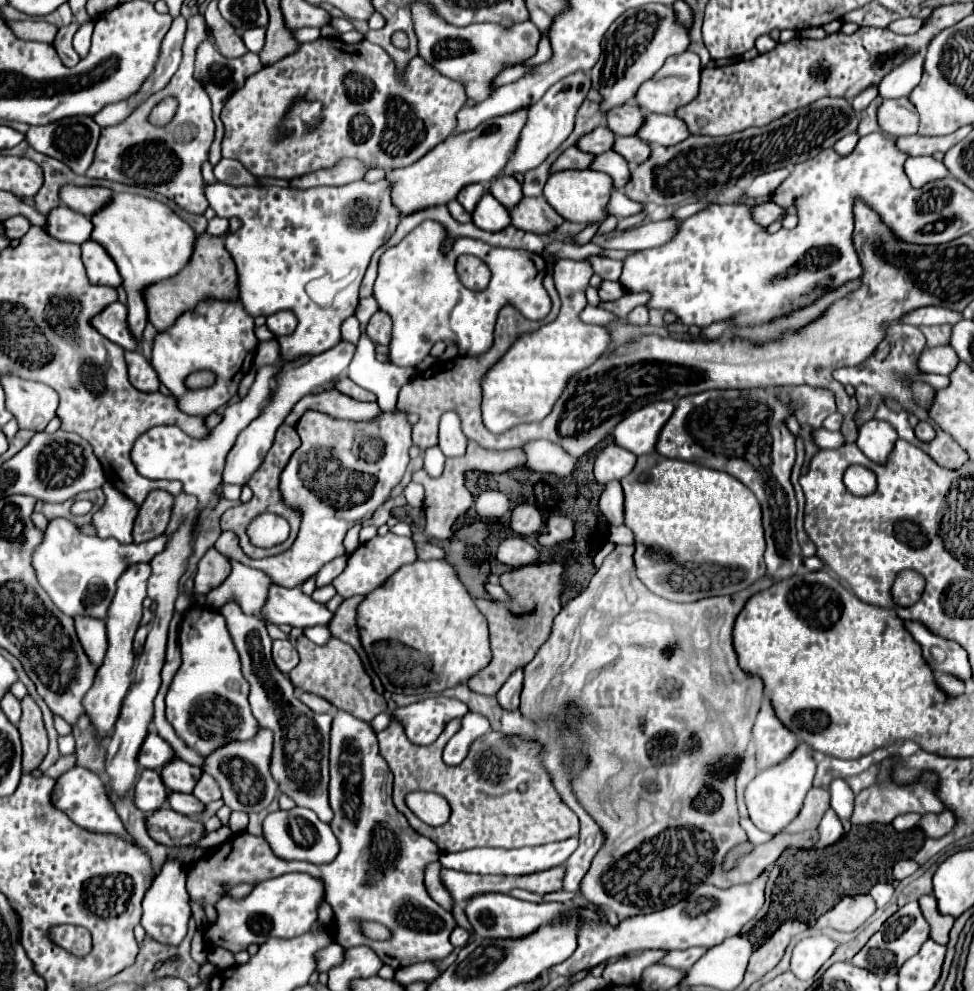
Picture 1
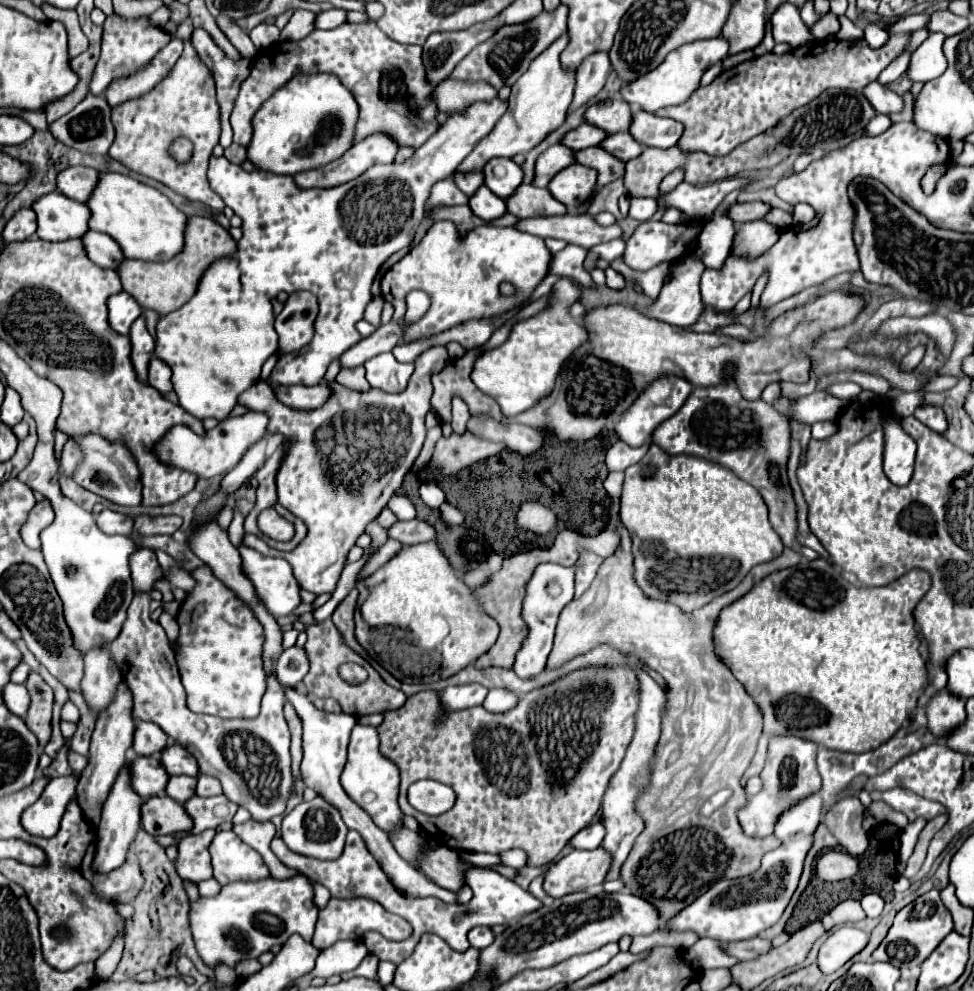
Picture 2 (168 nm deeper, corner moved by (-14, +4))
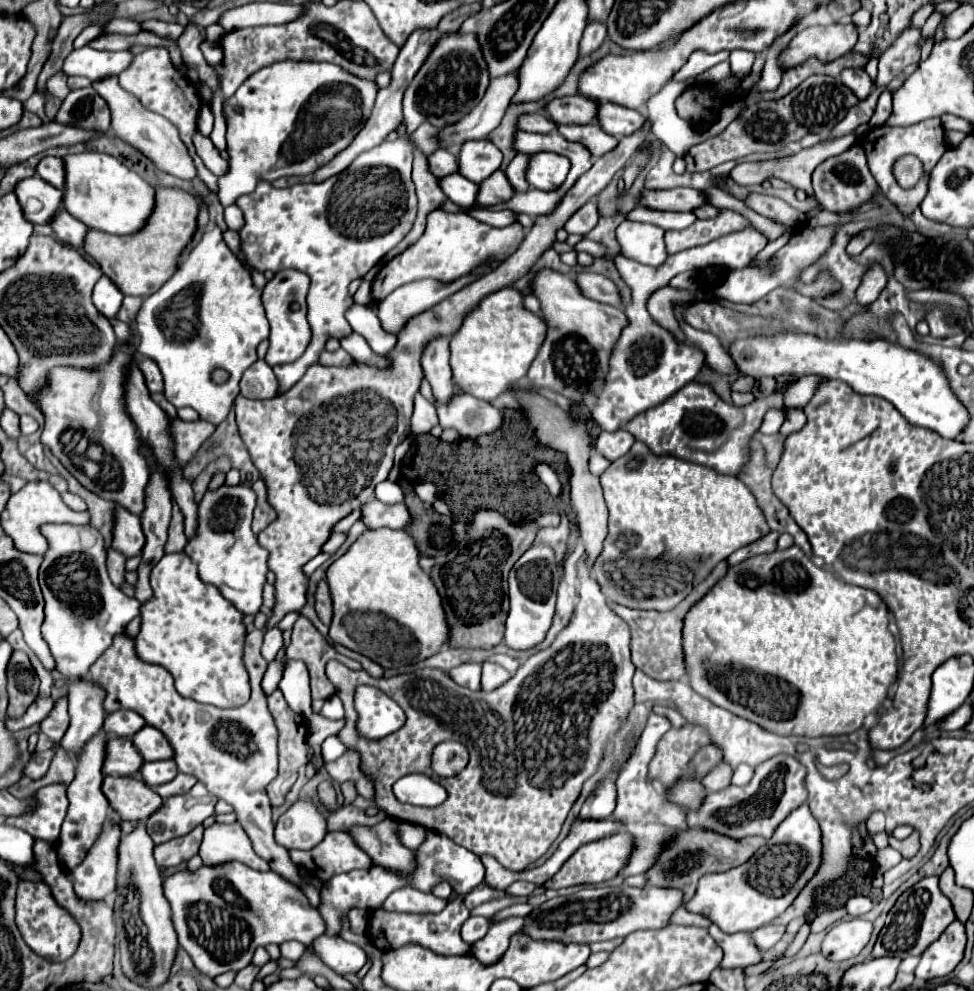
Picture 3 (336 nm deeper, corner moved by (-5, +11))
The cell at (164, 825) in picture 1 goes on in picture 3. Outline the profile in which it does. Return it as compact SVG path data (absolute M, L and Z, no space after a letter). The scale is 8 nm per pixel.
M105 776L103 794L121 820L129 822L145 822L155 810L159 810L159 806L163 806L163 798L137 776Z

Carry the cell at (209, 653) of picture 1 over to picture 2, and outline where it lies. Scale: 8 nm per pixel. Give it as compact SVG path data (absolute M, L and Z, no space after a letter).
M208 565L192 569L190 575L196 585L186 593L176 615L180 631L170 645L188 693L188 709L222 719L258 717L260 699L266 689L266 671L262 663L264 627L256 621L254 611L214 577Z

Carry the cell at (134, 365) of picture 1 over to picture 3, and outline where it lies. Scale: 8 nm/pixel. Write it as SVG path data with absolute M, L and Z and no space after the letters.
M143 358L141 364L139 364L139 368L141 368L143 376L145 376L145 384L147 384L149 392L151 392L151 394L163 392L163 378L161 378L161 372L159 372L159 368L155 366L155 362L151 362L149 358Z

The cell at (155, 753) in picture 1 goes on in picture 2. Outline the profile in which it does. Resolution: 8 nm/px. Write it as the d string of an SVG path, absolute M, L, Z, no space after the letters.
M138 723L134 733L134 745L132 749L136 755L154 755L164 751L164 745L168 745L168 737L164 737L164 731L158 725L152 723Z

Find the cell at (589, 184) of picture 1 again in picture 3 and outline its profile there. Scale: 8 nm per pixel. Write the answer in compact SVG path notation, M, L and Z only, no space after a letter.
M539 152L531 158L531 164L527 168L527 180L537 190L553 192L565 182L569 168L571 164L567 158L553 152Z

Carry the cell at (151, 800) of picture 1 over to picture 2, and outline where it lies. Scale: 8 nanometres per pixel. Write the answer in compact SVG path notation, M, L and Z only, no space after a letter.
M158 755L134 757L130 761L130 785L142 799L162 793L164 785L168 783L168 773L156 757Z

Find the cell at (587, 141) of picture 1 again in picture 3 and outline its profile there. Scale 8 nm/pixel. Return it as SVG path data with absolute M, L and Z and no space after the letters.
M529 114L519 118L519 128L525 132L537 132L537 134L549 134L557 130L557 124L551 122L551 118L541 116L541 114Z

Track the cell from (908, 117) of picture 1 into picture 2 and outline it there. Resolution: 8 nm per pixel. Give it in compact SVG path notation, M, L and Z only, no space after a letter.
M872 81L864 87L864 97L868 99L868 103L872 105L872 109L880 115L880 113L898 113L902 111L902 97L896 95L894 91L886 89L884 85L880 85L878 81Z

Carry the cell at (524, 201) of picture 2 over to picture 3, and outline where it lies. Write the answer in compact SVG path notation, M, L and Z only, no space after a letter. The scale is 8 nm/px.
M497 170L485 182L479 184L477 202L481 206L501 206L509 202L513 196L515 196L515 188L511 186L511 182L507 182L505 172Z

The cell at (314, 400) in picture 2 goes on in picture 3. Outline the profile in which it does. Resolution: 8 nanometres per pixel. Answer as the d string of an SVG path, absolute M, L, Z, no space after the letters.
M257 360L241 378L241 396L247 398L275 398L279 394L279 380L265 360Z

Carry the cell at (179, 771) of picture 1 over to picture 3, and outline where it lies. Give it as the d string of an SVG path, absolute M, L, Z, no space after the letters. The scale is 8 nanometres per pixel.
M145 726L143 730L139 730L133 736L133 744L135 744L135 748L139 750L139 754L143 756L145 762L171 760L175 756L167 738L159 730L155 730L153 726Z

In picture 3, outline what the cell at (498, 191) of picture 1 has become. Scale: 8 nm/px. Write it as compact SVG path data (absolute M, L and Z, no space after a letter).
M471 140L461 146L459 154L459 174L481 184L495 170L499 170L503 160L501 150L489 140Z

